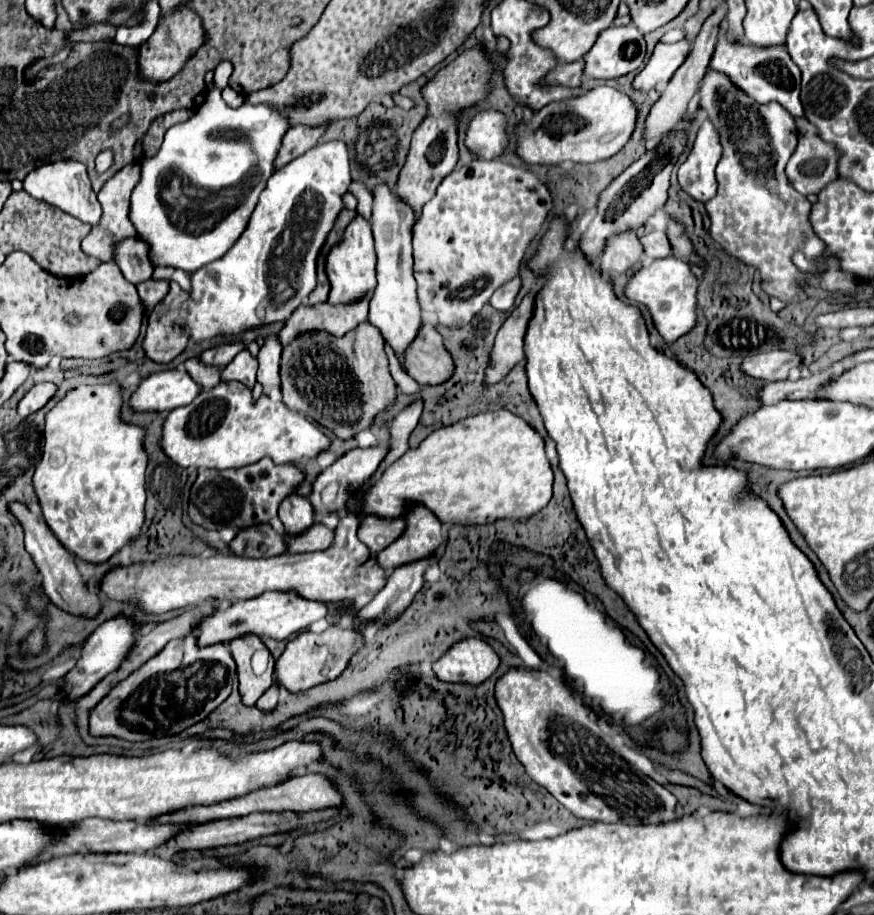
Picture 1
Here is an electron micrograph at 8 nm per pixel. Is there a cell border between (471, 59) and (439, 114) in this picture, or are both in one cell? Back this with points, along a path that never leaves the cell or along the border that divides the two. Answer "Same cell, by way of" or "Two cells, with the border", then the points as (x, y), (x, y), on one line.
Same cell, by way of (448, 87)

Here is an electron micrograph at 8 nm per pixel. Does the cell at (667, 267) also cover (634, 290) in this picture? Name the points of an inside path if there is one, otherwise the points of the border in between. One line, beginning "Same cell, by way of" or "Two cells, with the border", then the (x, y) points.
Same cell, by way of (651, 279)

